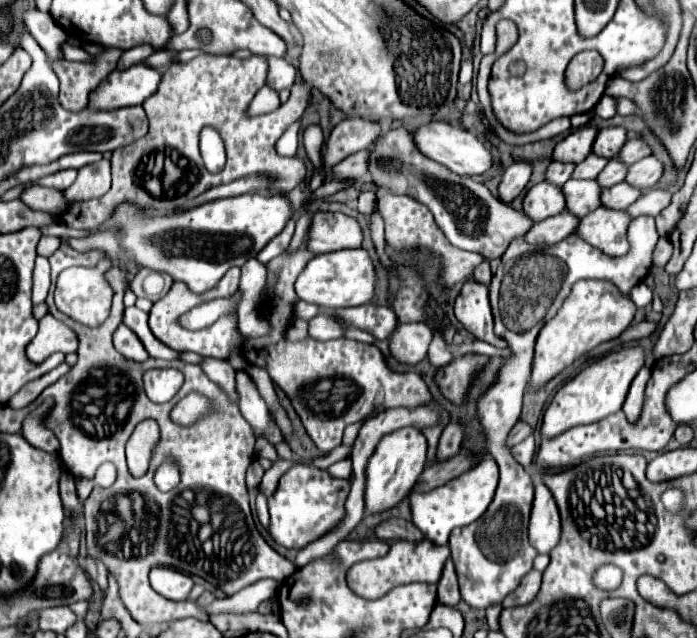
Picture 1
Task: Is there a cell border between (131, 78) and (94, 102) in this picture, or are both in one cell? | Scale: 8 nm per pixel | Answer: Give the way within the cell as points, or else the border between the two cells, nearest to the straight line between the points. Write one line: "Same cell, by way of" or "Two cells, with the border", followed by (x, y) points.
Same cell, by way of (115, 89)

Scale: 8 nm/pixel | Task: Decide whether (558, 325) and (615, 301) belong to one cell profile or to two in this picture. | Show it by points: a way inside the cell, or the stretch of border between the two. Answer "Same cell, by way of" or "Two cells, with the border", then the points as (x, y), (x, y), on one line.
Same cell, by way of (573, 321), (589, 315)

